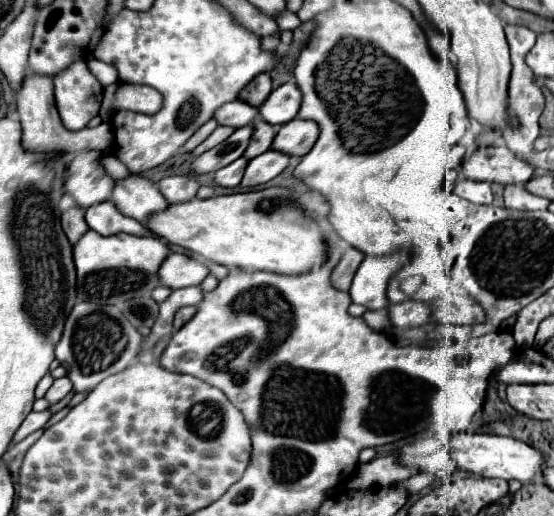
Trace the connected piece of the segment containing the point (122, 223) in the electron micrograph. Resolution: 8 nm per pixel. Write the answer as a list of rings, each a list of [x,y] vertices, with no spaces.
[[[112,202],[94,204],[86,210],[86,222],[92,230],[96,230],[102,236],[114,236],[120,232],[132,234],[132,236],[154,236],[150,228],[138,220],[130,220],[128,216],[120,214],[118,208]]]

